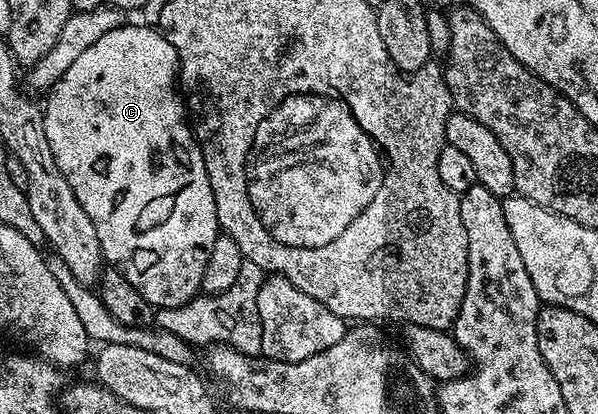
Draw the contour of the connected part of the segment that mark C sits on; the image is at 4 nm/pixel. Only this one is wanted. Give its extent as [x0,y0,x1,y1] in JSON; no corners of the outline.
[43,24,219,310]

